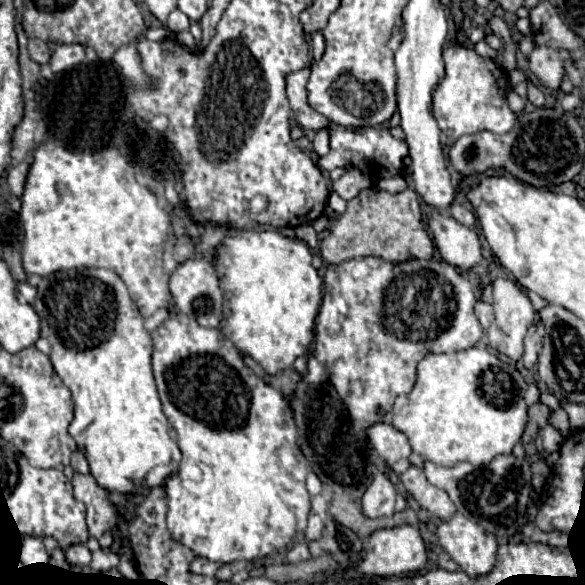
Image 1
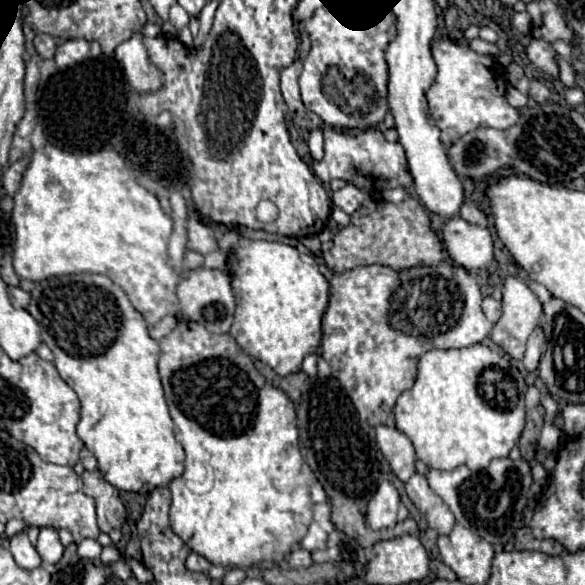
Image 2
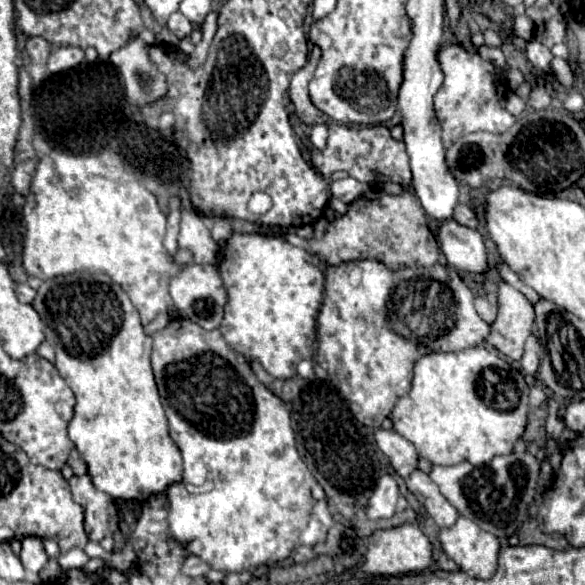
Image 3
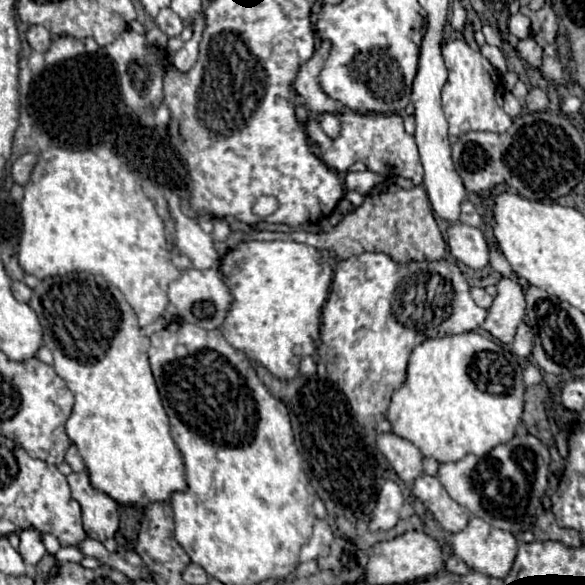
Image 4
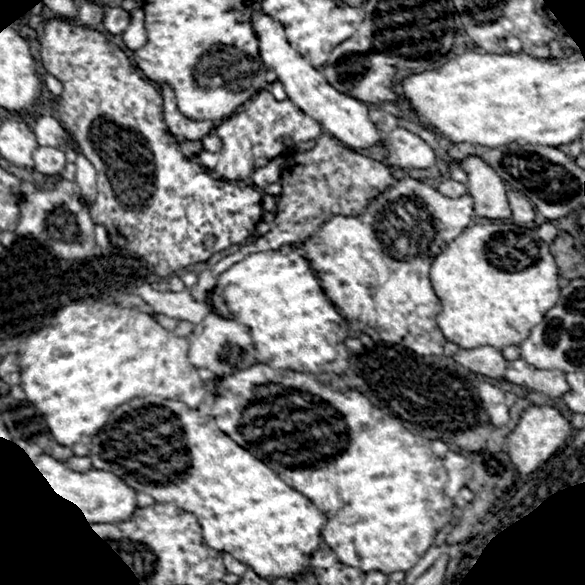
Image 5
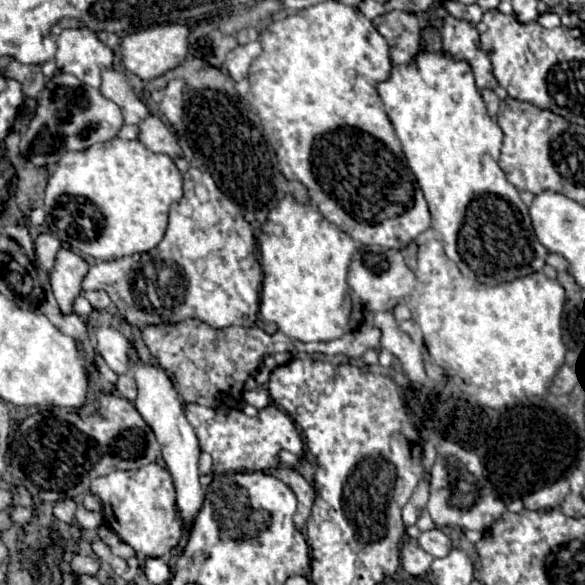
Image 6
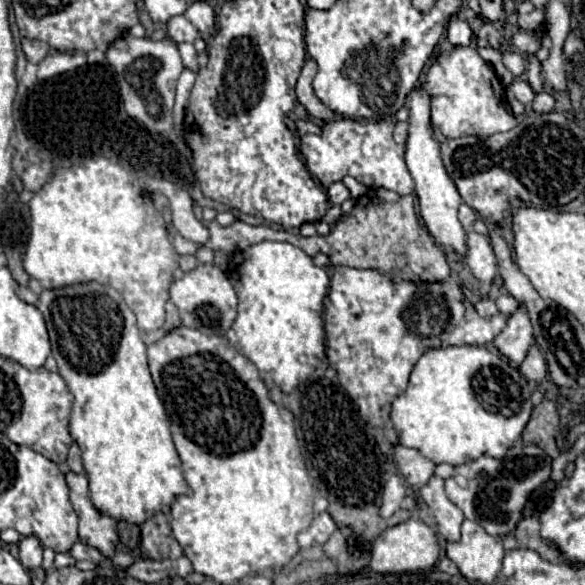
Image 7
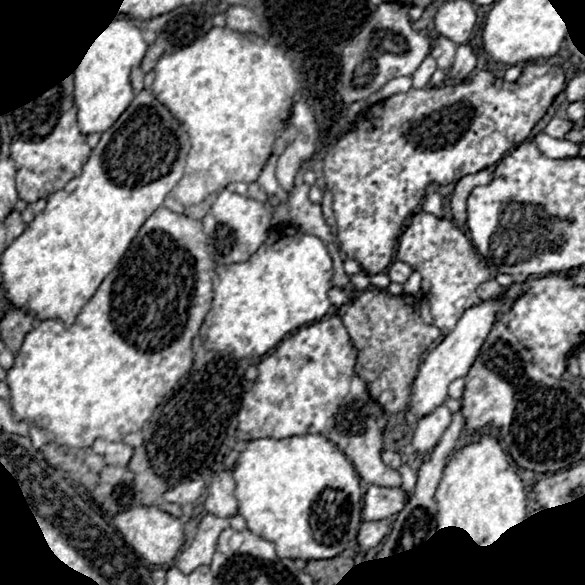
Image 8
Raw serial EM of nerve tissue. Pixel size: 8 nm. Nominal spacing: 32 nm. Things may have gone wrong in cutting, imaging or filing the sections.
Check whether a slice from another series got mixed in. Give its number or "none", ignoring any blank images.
none

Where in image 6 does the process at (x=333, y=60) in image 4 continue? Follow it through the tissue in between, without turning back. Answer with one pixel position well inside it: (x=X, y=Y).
(x=243, y=545)

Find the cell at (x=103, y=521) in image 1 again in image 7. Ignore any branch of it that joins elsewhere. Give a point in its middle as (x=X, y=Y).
(x=97, y=529)

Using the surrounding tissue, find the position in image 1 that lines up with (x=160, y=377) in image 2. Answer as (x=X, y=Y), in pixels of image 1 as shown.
(x=153, y=372)

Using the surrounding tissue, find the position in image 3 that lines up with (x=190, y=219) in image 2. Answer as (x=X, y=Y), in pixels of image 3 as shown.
(x=184, y=215)

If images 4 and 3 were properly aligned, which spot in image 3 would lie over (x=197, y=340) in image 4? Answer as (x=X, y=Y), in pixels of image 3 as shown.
(x=198, y=341)

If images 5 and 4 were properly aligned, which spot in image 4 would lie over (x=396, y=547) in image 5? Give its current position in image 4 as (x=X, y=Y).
(x=231, y=564)

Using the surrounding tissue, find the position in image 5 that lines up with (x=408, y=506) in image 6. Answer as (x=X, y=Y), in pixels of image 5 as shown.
(x=92, y=177)

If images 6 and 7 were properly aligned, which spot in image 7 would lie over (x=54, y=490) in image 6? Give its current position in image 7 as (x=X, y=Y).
(x=551, y=122)

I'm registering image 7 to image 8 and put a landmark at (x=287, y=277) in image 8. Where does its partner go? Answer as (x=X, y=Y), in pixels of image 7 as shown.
(x=276, y=288)

